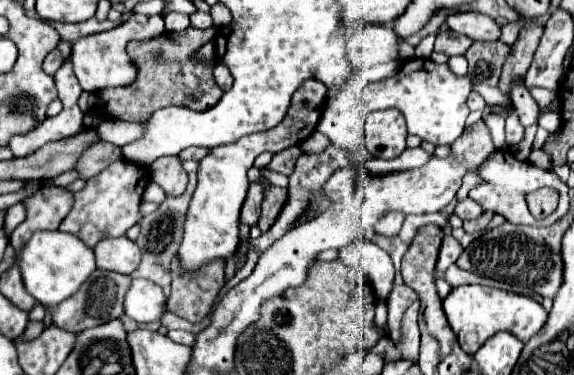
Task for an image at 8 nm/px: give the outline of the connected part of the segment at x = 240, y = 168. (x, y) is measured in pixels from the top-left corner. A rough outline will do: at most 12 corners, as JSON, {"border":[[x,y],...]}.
{"border":[[310,78],[274,130],[216,146],[178,250],[186,270],[236,252],[246,172],[316,130],[326,86]]}

